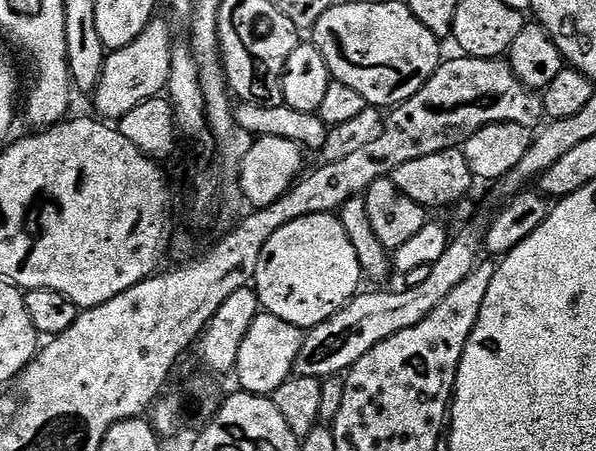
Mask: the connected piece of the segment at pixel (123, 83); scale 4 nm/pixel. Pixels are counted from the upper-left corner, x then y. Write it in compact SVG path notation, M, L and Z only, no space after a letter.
M156 17L143 30L141 37L137 37L137 41L108 54L107 60L103 62L99 83L93 92L95 107L104 120L118 121L125 113L129 113L129 109L137 109L141 101L149 101L166 92L170 77L172 36L173 31L167 28L166 21Z

